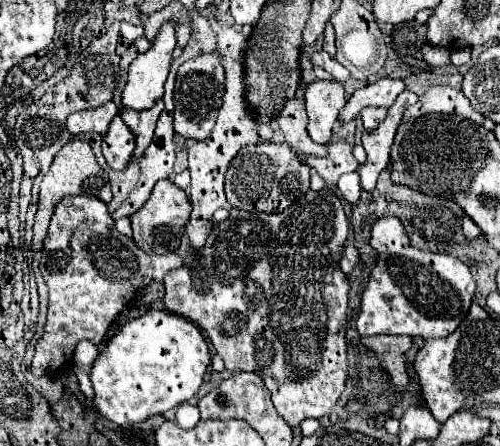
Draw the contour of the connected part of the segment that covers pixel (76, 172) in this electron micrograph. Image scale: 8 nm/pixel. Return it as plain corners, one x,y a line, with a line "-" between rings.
73,139
69,141
53,159
49,173
41,181
41,191
39,191
39,209
35,213
35,223
33,223
33,235
45,235
49,227
49,217
53,215
53,205
57,205
65,195
93,195
105,203
111,201
111,187
109,187
109,177
107,173
97,165
95,155
87,141

